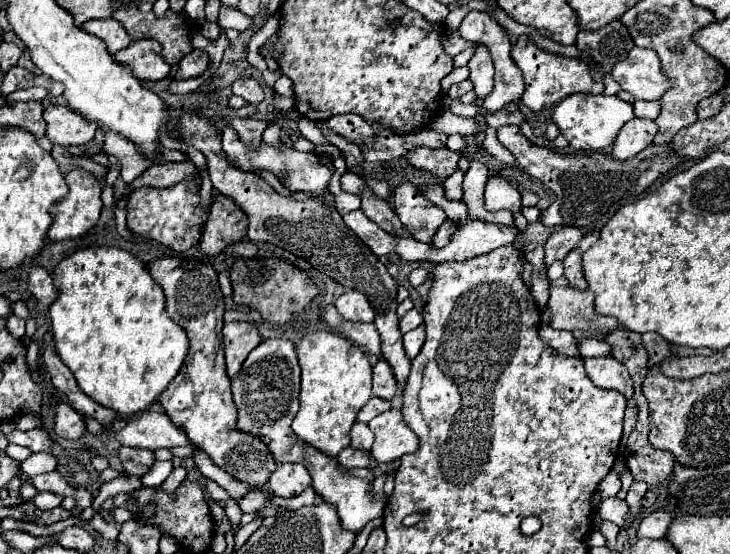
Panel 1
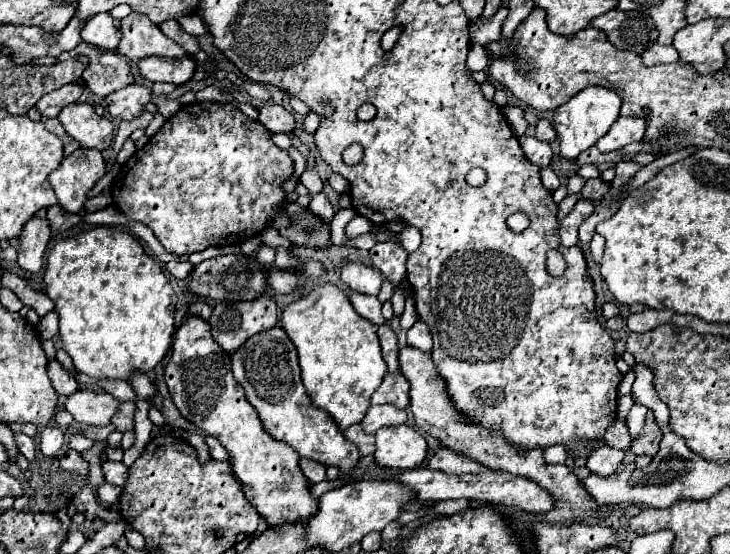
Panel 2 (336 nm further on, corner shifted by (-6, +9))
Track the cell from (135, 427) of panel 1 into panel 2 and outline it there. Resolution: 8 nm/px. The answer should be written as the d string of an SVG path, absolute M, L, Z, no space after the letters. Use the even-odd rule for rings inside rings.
M77 391L73 393L65 409L81 423L105 427L111 423L111 417L117 413L121 401L109 393L95 393L95 391Z

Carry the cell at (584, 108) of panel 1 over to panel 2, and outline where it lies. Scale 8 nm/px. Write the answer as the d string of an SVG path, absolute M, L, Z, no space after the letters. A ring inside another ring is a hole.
M589 85L589 87L581 89L567 103L557 107L555 115L553 115L553 127L557 131L561 157L575 159L579 153L593 147L609 131L609 127L617 121L619 107L621 107L619 95L613 89L599 87L599 85Z

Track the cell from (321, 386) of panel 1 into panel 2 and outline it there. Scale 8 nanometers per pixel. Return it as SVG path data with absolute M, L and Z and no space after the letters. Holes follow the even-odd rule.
M327 283L307 297L293 301L281 315L281 327L297 347L301 377L311 403L327 411L341 431L361 423L371 395L387 373L371 321L353 309L343 289Z

